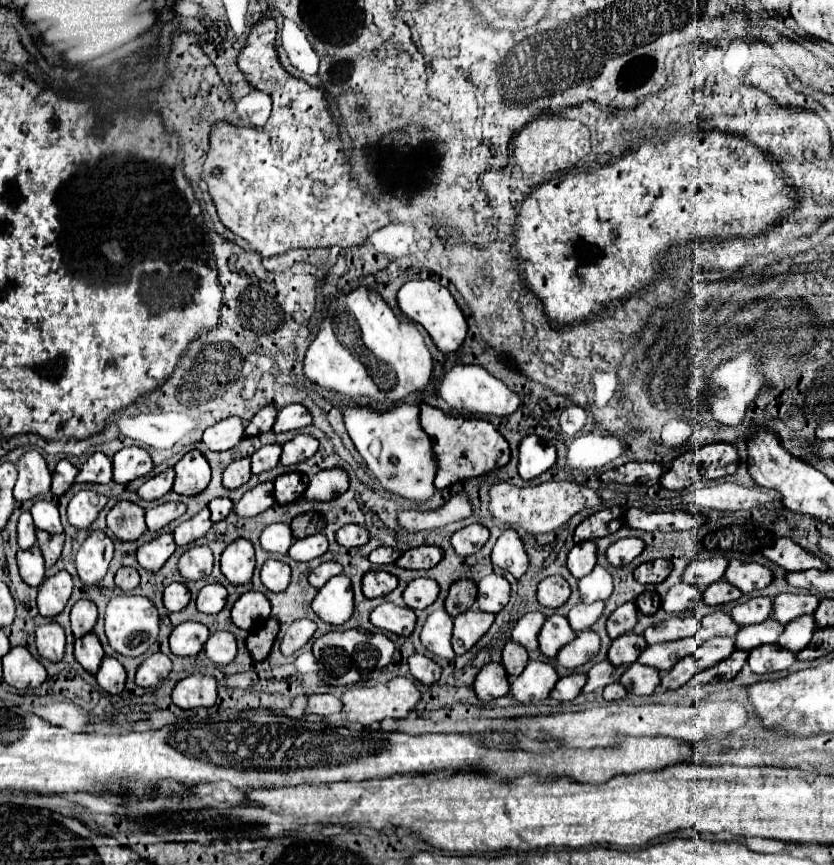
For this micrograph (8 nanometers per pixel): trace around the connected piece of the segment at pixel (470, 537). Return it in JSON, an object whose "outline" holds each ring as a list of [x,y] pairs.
{"outline":[[[473,523],[473,525],[467,525],[459,531],[455,531],[451,537],[451,543],[453,543],[457,555],[467,557],[467,555],[473,555],[475,551],[479,551],[487,543],[487,539],[489,539],[489,529],[485,525]]]}

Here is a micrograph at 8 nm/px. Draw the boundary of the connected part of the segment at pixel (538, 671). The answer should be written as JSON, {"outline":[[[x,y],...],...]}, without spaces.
{"outline":[[[529,661],[525,671],[511,683],[511,693],[521,703],[541,701],[549,697],[557,679],[559,675],[549,663]]]}

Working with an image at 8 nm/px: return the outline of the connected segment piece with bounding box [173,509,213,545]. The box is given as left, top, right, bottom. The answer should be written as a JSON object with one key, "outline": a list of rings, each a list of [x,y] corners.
{"outline":[[[203,509],[203,511],[199,511],[195,517],[183,521],[183,523],[173,531],[175,543],[177,543],[177,545],[187,545],[187,543],[199,539],[199,537],[203,537],[203,535],[211,529],[211,525],[213,525],[213,523],[211,523],[211,513],[209,513],[209,509]]]}

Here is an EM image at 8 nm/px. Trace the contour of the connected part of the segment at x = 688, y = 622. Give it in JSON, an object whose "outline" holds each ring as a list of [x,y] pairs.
{"outline":[[[687,615],[687,617],[673,617],[673,619],[667,619],[663,623],[657,623],[657,625],[651,625],[645,629],[643,637],[649,645],[655,645],[655,643],[665,643],[665,641],[677,641],[677,639],[685,639],[685,637],[691,637],[697,633],[699,629],[699,619],[693,617],[693,615]]]}

